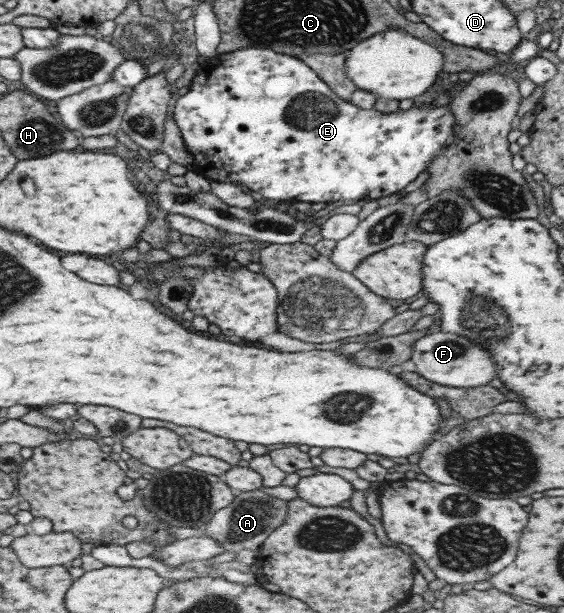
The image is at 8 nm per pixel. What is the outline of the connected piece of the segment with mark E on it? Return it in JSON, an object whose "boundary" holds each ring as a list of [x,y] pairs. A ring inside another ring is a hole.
{"boundary":[[[258,47],[217,53],[216,56],[203,63],[193,78],[189,91],[176,102],[172,117],[180,127],[186,149],[194,161],[198,163],[201,175],[213,178],[214,182],[234,183],[249,192],[256,191],[266,199],[286,202],[298,208],[304,208],[310,204],[324,206],[328,203],[345,200],[364,203],[398,193],[410,182],[416,180],[420,173],[426,171],[436,156],[449,148],[458,136],[456,134],[456,119],[454,119],[454,113],[448,105],[432,107],[430,104],[424,108],[410,108],[407,111],[400,109],[390,113],[382,113],[374,108],[360,108],[346,99],[336,96],[336,93],[321,80],[316,72],[298,57]]]}

